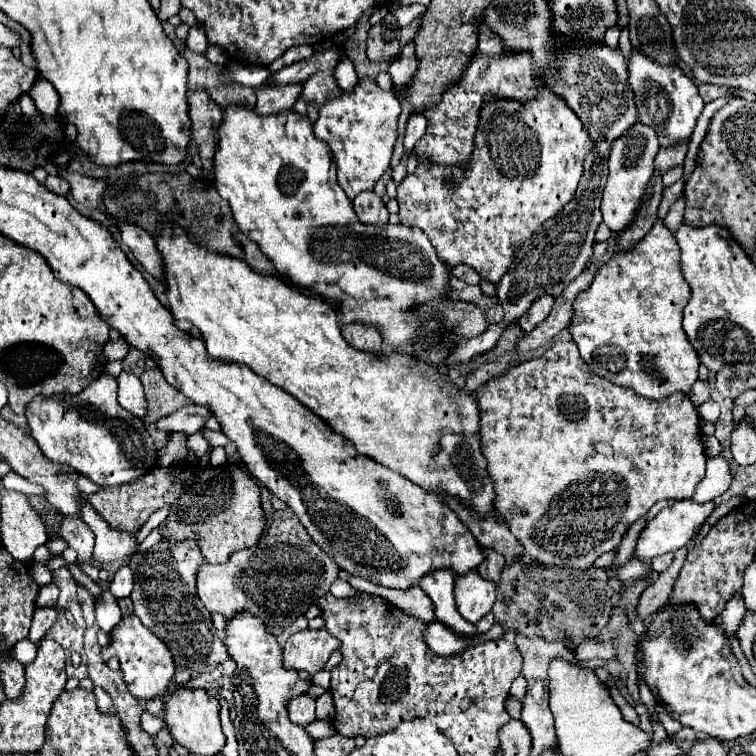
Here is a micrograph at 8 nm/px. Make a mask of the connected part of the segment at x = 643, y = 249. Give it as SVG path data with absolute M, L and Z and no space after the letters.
M657 219L653 229L643 237L641 243L633 245L627 251L615 253L603 267L597 269L591 285L575 299L569 333L579 347L583 361L599 377L633 389L637 395L649 399L669 397L675 391L689 395L693 383L697 381L697 369L701 365L681 327L683 307L687 305L689 297L691 289L685 277L681 277L681 251L675 233L669 231L661 219Z

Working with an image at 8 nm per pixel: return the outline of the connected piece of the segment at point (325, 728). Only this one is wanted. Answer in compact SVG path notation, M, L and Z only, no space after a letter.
M313 721L305 727L305 731L313 737L313 739L321 739L321 737L329 737L335 733L333 725L329 721Z

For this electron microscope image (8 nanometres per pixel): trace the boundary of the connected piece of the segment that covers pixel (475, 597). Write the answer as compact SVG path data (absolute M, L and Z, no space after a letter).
M477 571L465 573L465 577L455 577L455 601L459 613L469 623L477 623L495 603L495 585L485 581Z

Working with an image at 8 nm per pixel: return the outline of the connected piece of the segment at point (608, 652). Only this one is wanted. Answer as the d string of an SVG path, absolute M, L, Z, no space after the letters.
M585 639L581 641L581 645L577 645L575 649L575 657L577 661L589 661L589 659L613 659L615 655L615 649L611 647L611 641L599 641L597 639Z

